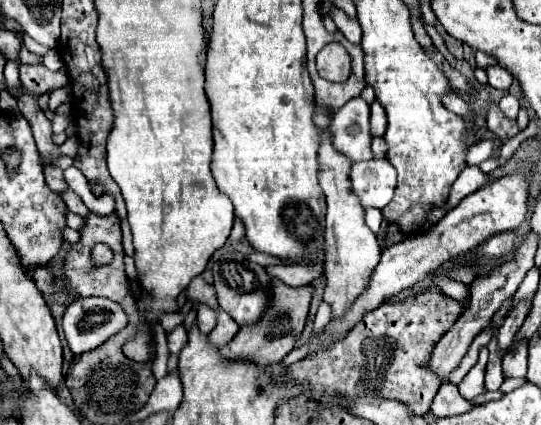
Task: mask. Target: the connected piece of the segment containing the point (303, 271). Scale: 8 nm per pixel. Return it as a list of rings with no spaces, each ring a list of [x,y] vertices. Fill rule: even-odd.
[[[317,262],[317,264],[311,264],[311,266],[303,266],[303,264],[269,266],[267,274],[273,276],[273,278],[285,280],[287,286],[303,286],[303,284],[311,284],[313,280],[323,276],[323,262]]]

